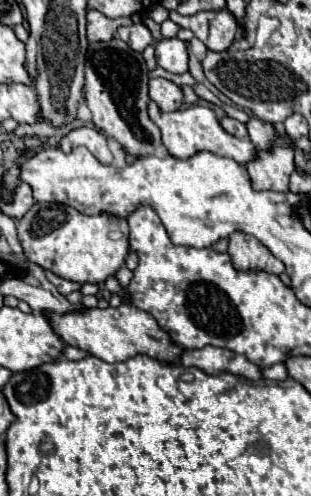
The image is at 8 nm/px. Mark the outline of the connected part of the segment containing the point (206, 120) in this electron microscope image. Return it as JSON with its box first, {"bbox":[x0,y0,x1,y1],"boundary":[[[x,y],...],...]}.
{"bbox":[149,104,257,164],"boundary":[[[149,104],[149,116],[157,124],[157,128],[161,130],[161,138],[163,138],[163,144],[167,146],[169,154],[175,158],[189,158],[201,150],[207,150],[217,156],[231,158],[237,164],[247,164],[257,154],[257,148],[251,144],[249,138],[241,140],[241,138],[227,134],[219,126],[213,110],[207,106],[191,106],[191,108],[175,110],[175,112],[159,112],[159,108],[155,108],[155,104]]]}

